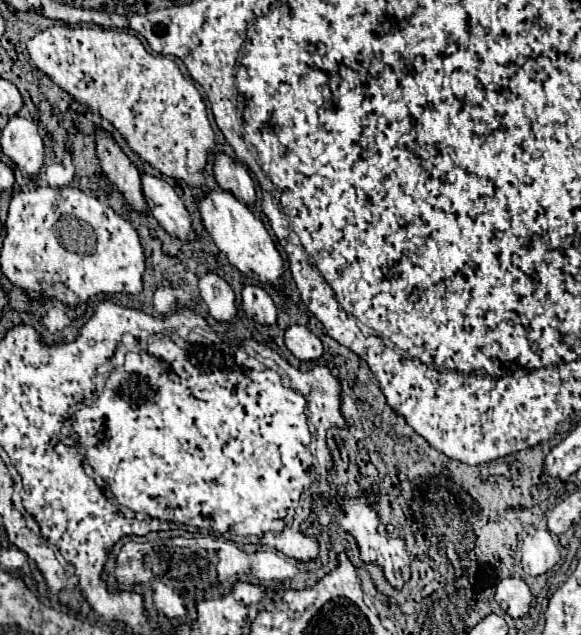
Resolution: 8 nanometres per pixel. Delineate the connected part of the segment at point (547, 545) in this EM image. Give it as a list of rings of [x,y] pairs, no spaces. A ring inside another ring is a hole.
[[[547,529],[535,531],[525,537],[521,545],[521,555],[523,571],[527,575],[543,575],[561,559],[559,547]]]

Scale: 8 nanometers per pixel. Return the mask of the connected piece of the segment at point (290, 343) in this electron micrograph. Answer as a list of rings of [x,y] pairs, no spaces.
[[[291,325],[285,331],[287,349],[301,361],[313,361],[323,355],[323,345],[317,335],[313,335],[303,325]]]

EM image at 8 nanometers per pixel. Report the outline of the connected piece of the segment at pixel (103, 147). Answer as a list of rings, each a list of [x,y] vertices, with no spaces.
[[[103,127],[95,129],[95,149],[97,149],[97,157],[101,161],[105,175],[119,187],[119,191],[133,205],[133,209],[145,213],[147,205],[141,195],[139,171],[129,161],[129,157],[123,153],[115,137],[109,131],[105,131]]]

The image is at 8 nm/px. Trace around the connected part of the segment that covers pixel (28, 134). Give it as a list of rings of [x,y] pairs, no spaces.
[[[11,117],[1,131],[3,153],[27,175],[37,175],[43,165],[43,141],[37,125],[25,117]]]

